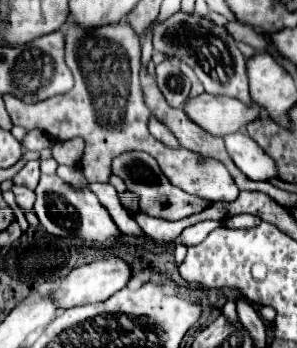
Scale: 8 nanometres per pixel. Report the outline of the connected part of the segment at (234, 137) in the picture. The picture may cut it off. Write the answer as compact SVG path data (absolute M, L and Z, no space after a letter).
M232 133L224 137L226 151L234 165L252 181L268 181L276 175L274 161L254 143L246 133Z

